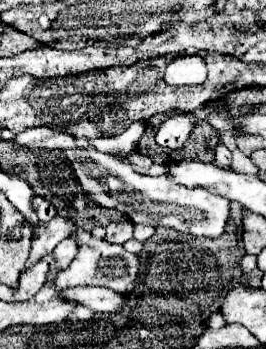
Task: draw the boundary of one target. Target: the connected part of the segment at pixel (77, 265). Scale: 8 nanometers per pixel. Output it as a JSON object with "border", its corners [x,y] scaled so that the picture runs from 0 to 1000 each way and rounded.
{"border":[[[282,653],[274,676],[289,682],[297,722],[274,739],[274,751],[229,774],[207,797],[207,819],[222,831],[244,825],[289,825],[289,819],[395,819],[447,842],[492,842],[508,831],[508,802],[523,785],[523,734],[477,722],[447,699],[417,699],[402,688],[365,688],[312,653]]]}

